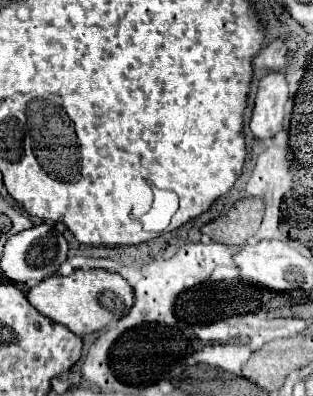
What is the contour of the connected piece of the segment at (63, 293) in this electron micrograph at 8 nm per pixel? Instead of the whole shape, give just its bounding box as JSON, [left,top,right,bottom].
[27,269,133,337]

